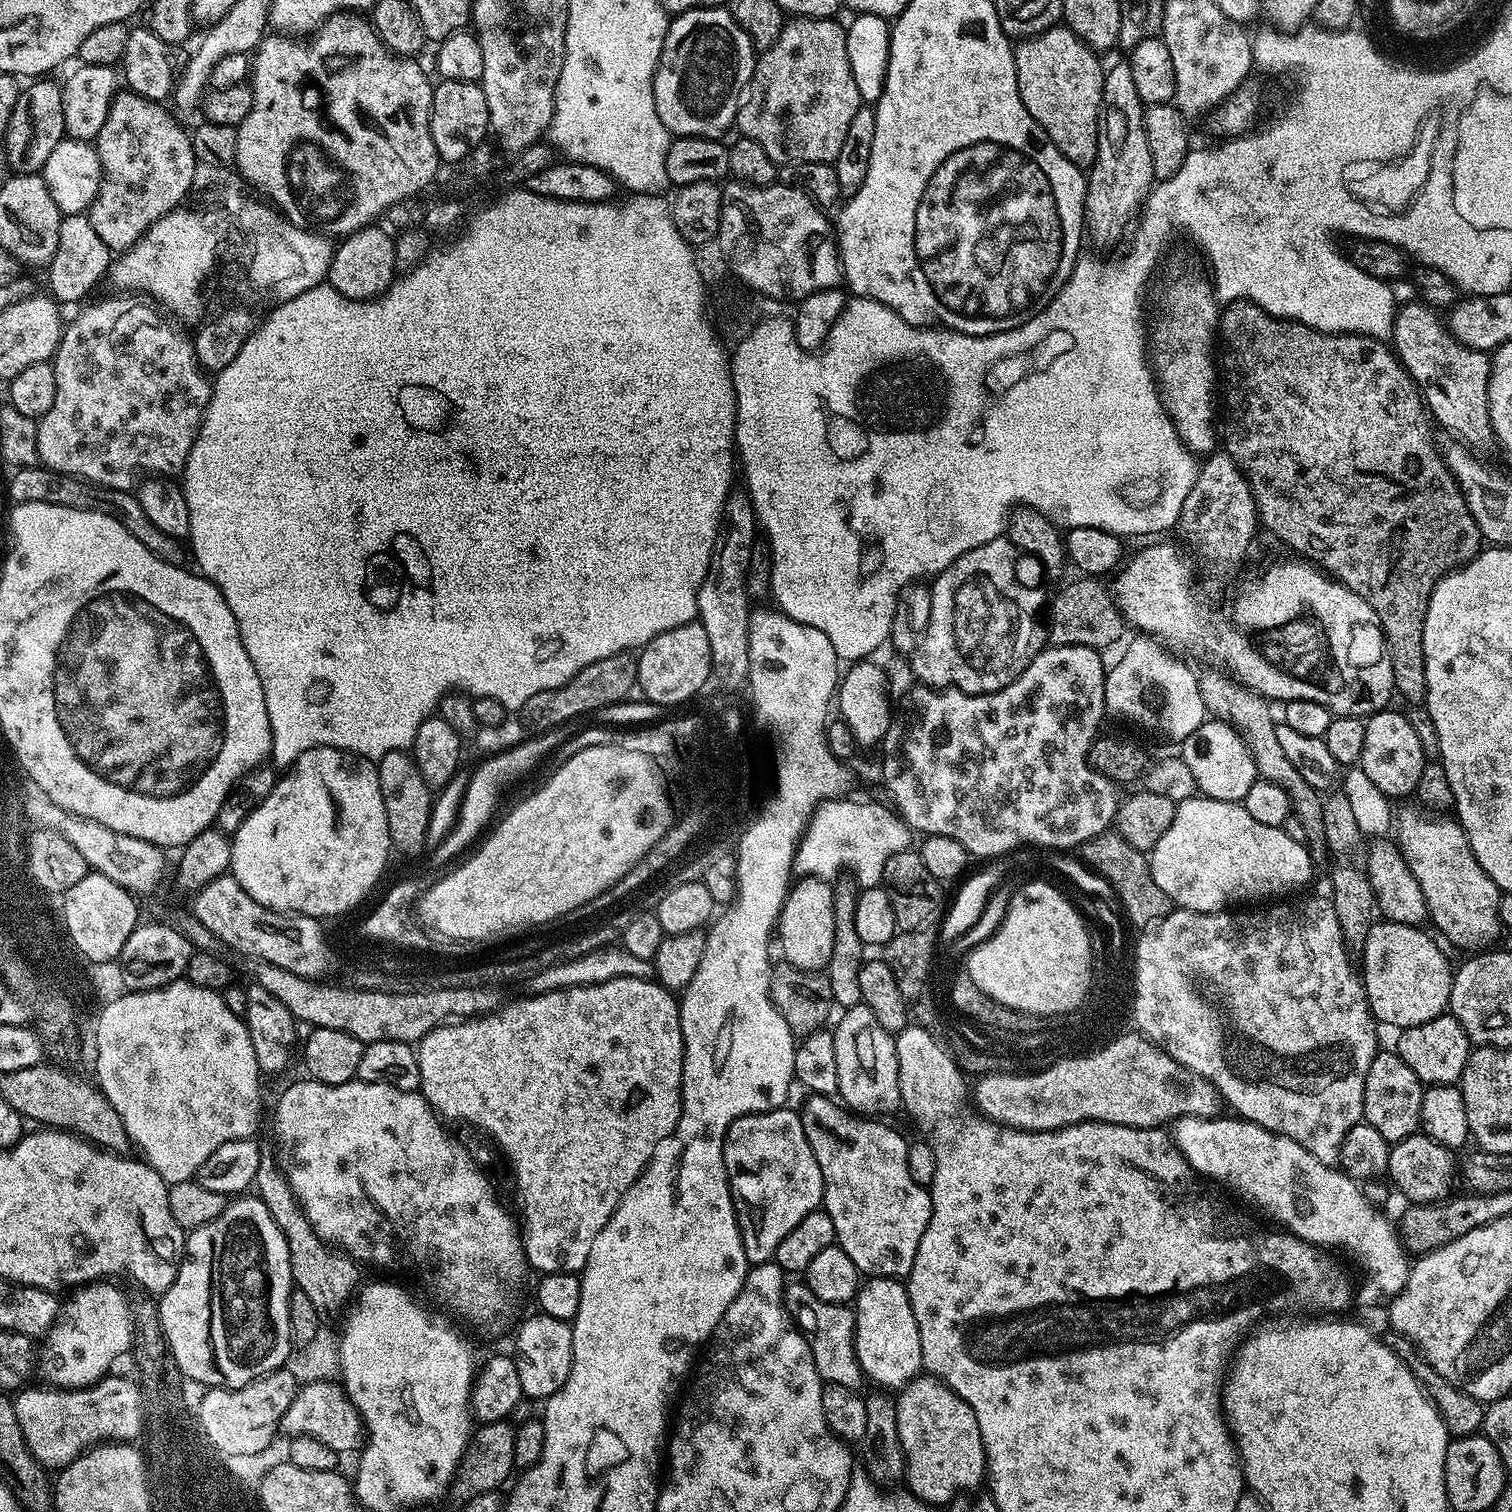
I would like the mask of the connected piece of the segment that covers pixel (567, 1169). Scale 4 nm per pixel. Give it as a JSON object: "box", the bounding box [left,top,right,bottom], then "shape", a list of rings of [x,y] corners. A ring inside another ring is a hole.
{"box":[416,978,684,1274],"shape":[[[614,978],[610,982],[602,982],[601,984],[578,986],[577,988],[567,988],[566,990],[554,990],[541,996],[528,994],[523,998],[525,1000],[516,1000],[513,1004],[506,1005],[505,1008],[504,1005],[497,1007],[496,1011],[487,1012],[484,1016],[474,1016],[470,1020],[442,1024],[430,1034],[423,1036],[418,1041],[418,1051],[416,1053],[418,1066],[420,1067],[419,1091],[427,1098],[428,1105],[443,1117],[445,1121],[465,1120],[468,1124],[477,1124],[478,1127],[485,1128],[500,1143],[501,1150],[512,1159],[512,1168],[516,1171],[516,1184],[520,1187],[521,1198],[524,1199],[525,1224],[522,1224],[522,1235],[524,1238],[524,1253],[529,1265],[535,1271],[537,1268],[537,1273],[540,1274],[546,1272],[574,1272],[579,1274],[583,1272],[586,1266],[586,1258],[590,1258],[590,1242],[594,1242],[594,1238],[598,1238],[598,1230],[602,1230],[602,1226],[606,1226],[606,1222],[614,1214],[614,1210],[618,1206],[620,1199],[626,1194],[626,1190],[630,1190],[630,1186],[640,1177],[644,1167],[648,1165],[648,1160],[654,1154],[658,1142],[662,1142],[662,1138],[666,1138],[676,1128],[676,1123],[680,1117],[680,1083],[682,1082],[682,1066],[684,1065],[684,1039],[682,1038],[682,1026],[680,1025],[680,1006],[677,997],[669,989],[665,988],[663,984],[652,978],[647,980]]]}

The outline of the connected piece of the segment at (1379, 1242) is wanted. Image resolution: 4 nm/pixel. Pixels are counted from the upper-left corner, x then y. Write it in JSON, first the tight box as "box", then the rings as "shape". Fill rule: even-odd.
{"box":[1174,1116,1410,1298],"shape":[[[1184,1116],[1175,1121],[1174,1139],[1180,1152],[1190,1162],[1192,1171],[1201,1177],[1209,1176],[1228,1188],[1233,1188],[1240,1196],[1253,1200],[1264,1212],[1269,1212],[1277,1220],[1281,1229],[1292,1235],[1319,1244],[1328,1250],[1345,1248],[1353,1252],[1364,1263],[1366,1271],[1372,1275],[1372,1280],[1385,1292],[1388,1298],[1396,1296],[1406,1286],[1410,1271],[1410,1260],[1405,1254],[1403,1245],[1395,1227],[1388,1225],[1388,1220],[1364,1197],[1364,1192],[1357,1181],[1351,1180],[1339,1167],[1323,1164],[1310,1154],[1298,1142],[1276,1132],[1266,1130],[1257,1124],[1251,1124],[1243,1118],[1197,1118]]]}

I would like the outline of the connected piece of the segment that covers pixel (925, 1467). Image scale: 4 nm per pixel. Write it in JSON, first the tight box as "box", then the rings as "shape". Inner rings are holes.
{"box":[895,1374,986,1506],"shape":[[[921,1374],[899,1389],[895,1401],[907,1491],[928,1504],[947,1506],[957,1496],[985,1483],[986,1461],[978,1418],[949,1384],[934,1375]]]}

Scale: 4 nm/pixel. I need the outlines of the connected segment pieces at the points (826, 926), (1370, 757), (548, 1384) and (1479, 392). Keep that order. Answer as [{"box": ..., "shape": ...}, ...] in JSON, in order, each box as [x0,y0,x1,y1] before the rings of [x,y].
[{"box":[778,876,834,973],"shape":[[[816,876],[797,879],[789,887],[788,896],[780,911],[778,939],[784,951],[783,959],[803,972],[819,973],[827,969],[830,962],[830,954],[834,950],[832,889],[833,885],[829,881],[820,880]]]},{"box":[1358,710,1426,798],"shape":[[[1385,710],[1374,712],[1367,717],[1364,729],[1366,730],[1366,742],[1362,742],[1362,754],[1358,761],[1360,767],[1382,790],[1382,794],[1389,798],[1396,796],[1409,796],[1415,793],[1418,786],[1418,778],[1422,778],[1422,770],[1426,763],[1422,742],[1418,742],[1418,734],[1414,734],[1414,726],[1410,726],[1407,715],[1402,711],[1392,712]]]},{"box":[514,1314,574,1402],"shape":[[[535,1314],[529,1320],[521,1319],[516,1332],[516,1352],[514,1359],[518,1368],[519,1381],[523,1395],[529,1400],[543,1402],[562,1387],[566,1378],[570,1378],[574,1342],[572,1326],[569,1321],[550,1318],[543,1314]]]},{"box":[1391,302,1492,440],"shape":[[[1423,302],[1408,304],[1399,309],[1392,325],[1391,337],[1396,340],[1394,350],[1400,357],[1401,364],[1416,382],[1417,389],[1422,393],[1422,399],[1430,413],[1431,419],[1436,420],[1446,428],[1457,432],[1460,436],[1472,440],[1475,436],[1488,436],[1488,383],[1492,361],[1489,353],[1480,352],[1477,348],[1467,348],[1462,342],[1452,337],[1451,332],[1442,323],[1435,311]]]}]

